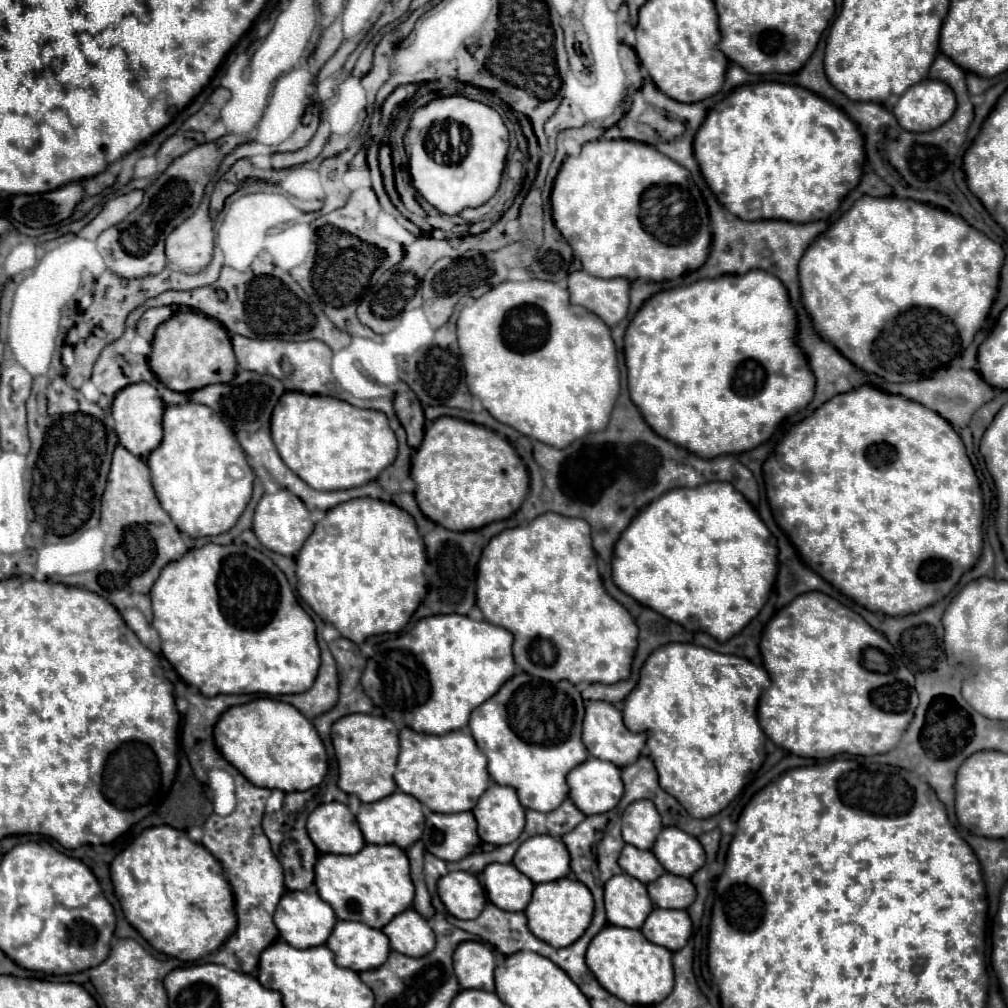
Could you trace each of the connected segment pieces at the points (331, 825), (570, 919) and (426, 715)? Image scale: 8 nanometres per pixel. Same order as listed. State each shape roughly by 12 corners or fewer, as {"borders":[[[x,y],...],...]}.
{"borders":[[[341,802],[317,806],[309,838],[323,854],[357,854],[365,838]],[[569,878],[537,884],[529,930],[555,948],[587,930],[593,896]],[[461,614],[381,642],[385,718],[465,728],[515,676],[509,630]]]}

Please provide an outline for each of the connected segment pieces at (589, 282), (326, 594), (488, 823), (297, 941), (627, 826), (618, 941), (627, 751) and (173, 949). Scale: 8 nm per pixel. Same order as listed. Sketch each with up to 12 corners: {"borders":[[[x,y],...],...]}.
{"borders":[[[567,278],[571,302],[611,328],[627,316],[627,278]],[[391,502],[331,508],[297,592],[363,644],[427,594],[423,538]],[[491,784],[473,808],[483,842],[519,838],[525,808]],[[287,892],[275,924],[303,950],[325,944],[337,916],[317,892]],[[651,800],[623,812],[623,840],[651,850],[661,816]],[[605,926],[587,948],[599,984],[627,1004],[673,990],[671,952]],[[589,702],[583,744],[595,758],[633,764],[645,734],[613,704]],[[171,826],[111,862],[133,928],[193,962],[237,926],[213,854]]]}

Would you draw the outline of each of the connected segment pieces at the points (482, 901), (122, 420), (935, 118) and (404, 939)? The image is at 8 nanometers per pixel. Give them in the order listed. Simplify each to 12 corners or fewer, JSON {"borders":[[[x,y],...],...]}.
{"borders":[[[449,872],[437,884],[449,914],[471,920],[487,896],[477,876]],[[129,384],[111,416],[119,442],[147,458],[163,440],[157,388]],[[941,80],[909,88],[893,108],[901,128],[927,132],[957,108]],[[413,908],[383,932],[391,950],[421,958],[435,948],[429,922]]]}

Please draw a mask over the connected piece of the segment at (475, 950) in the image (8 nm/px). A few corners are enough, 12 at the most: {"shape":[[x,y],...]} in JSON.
{"shape":[[481,942],[453,954],[461,988],[495,992],[495,954]]}

